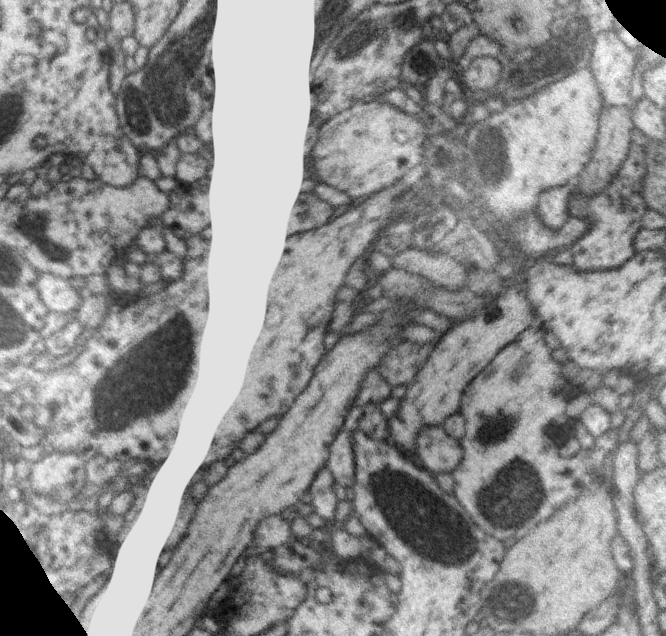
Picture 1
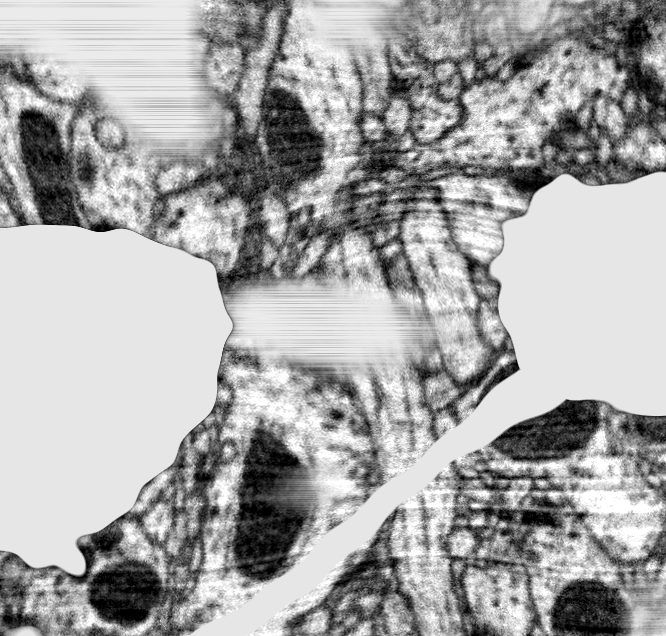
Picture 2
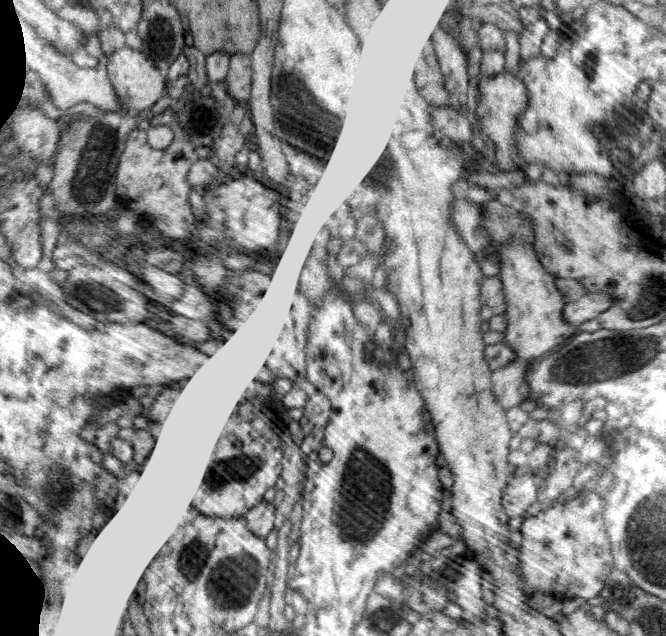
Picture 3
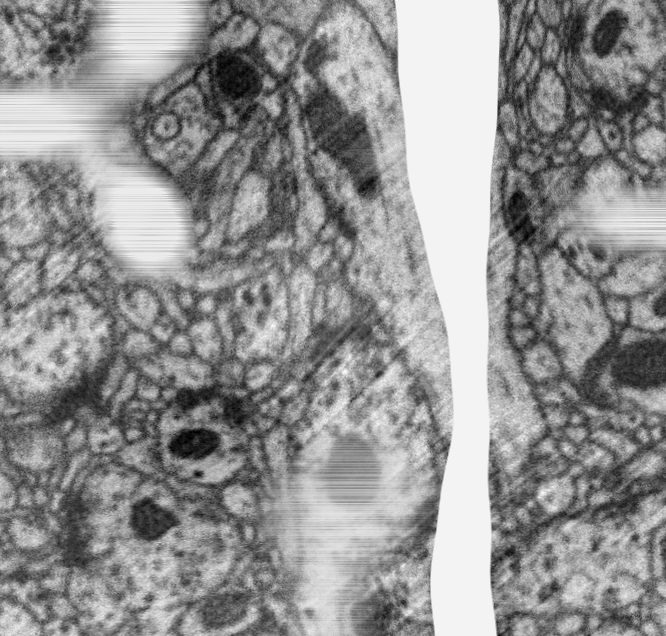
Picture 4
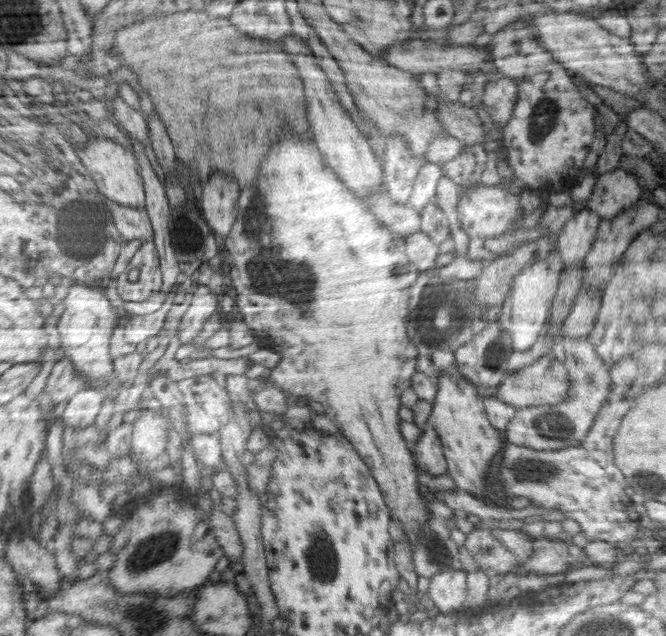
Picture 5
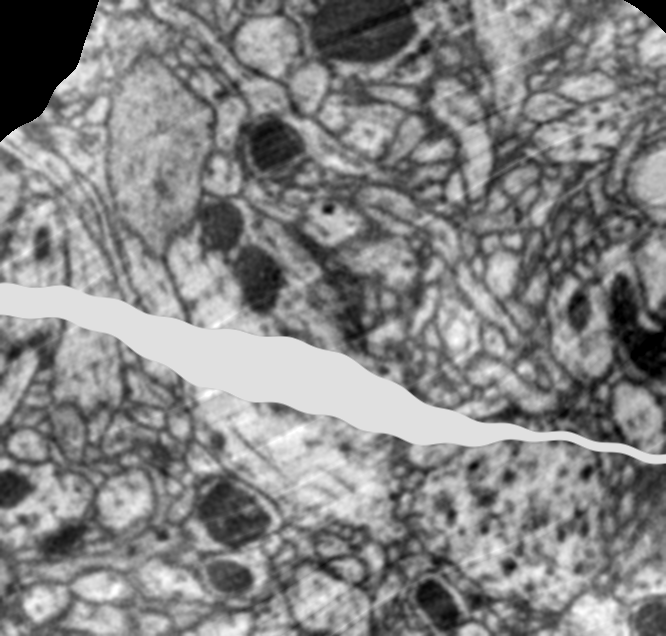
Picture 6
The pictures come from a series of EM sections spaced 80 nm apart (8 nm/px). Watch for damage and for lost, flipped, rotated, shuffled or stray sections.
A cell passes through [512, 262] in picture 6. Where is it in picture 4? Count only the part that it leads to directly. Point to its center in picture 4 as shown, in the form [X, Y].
[206, 344]

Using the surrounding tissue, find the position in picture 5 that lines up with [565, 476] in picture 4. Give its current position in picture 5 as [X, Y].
[458, 570]

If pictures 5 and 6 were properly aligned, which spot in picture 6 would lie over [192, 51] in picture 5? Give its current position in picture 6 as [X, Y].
[141, 102]

